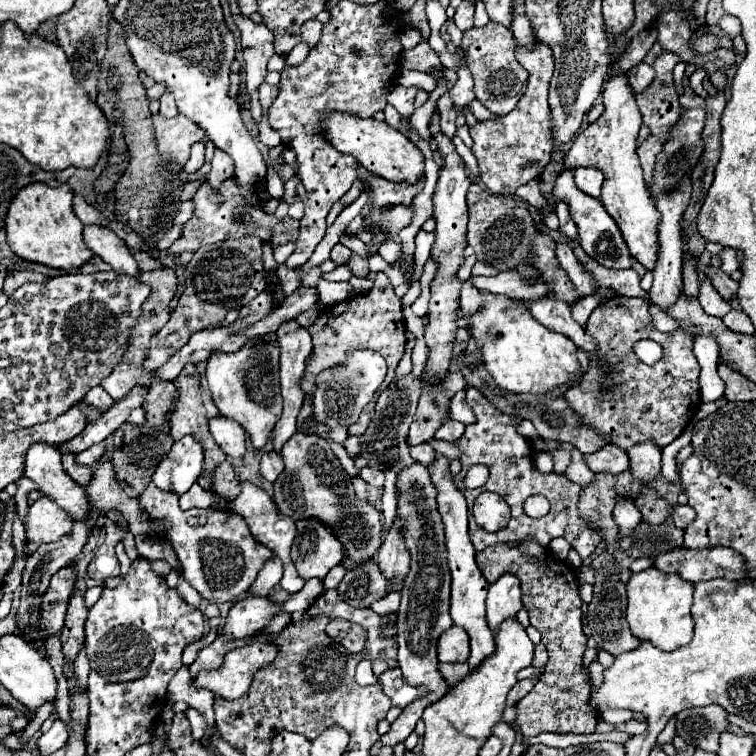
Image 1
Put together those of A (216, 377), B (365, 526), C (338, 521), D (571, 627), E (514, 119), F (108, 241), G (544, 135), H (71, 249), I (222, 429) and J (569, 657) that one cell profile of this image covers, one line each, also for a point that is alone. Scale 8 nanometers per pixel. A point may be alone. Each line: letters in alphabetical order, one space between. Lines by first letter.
A
B C
D J
E G
F
H
I

